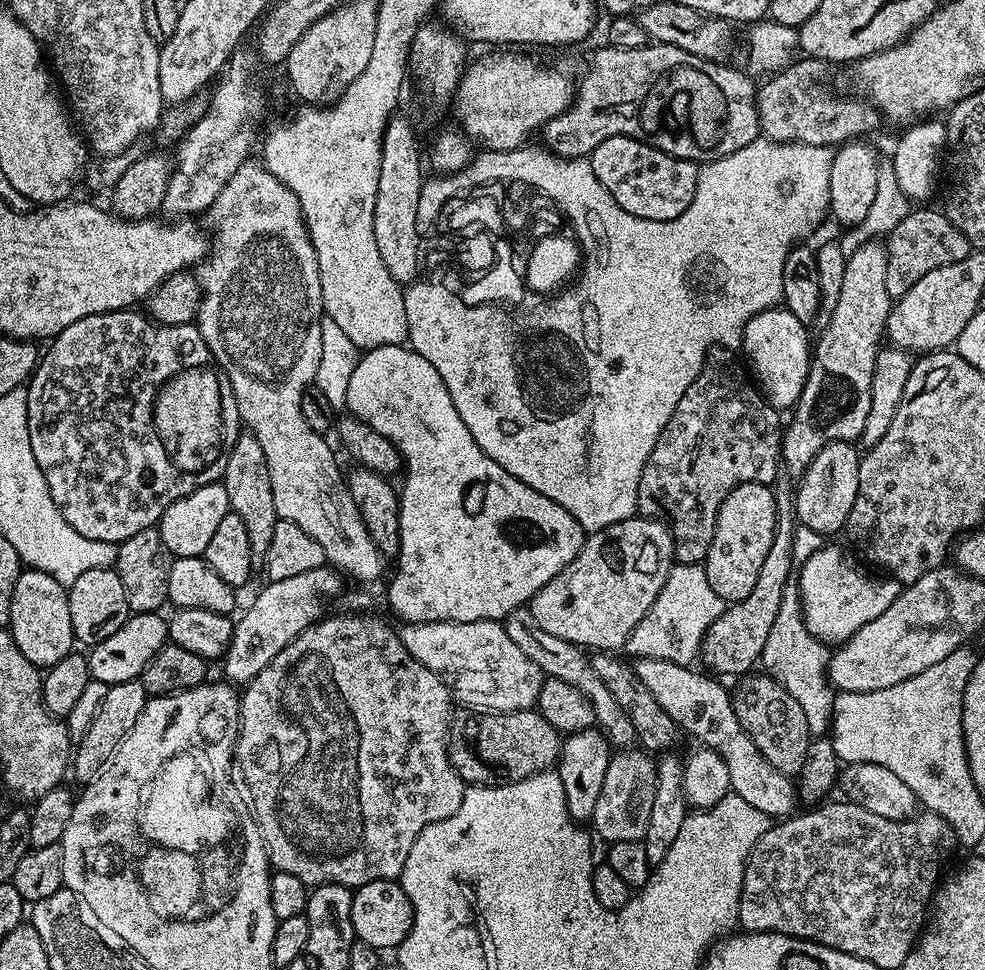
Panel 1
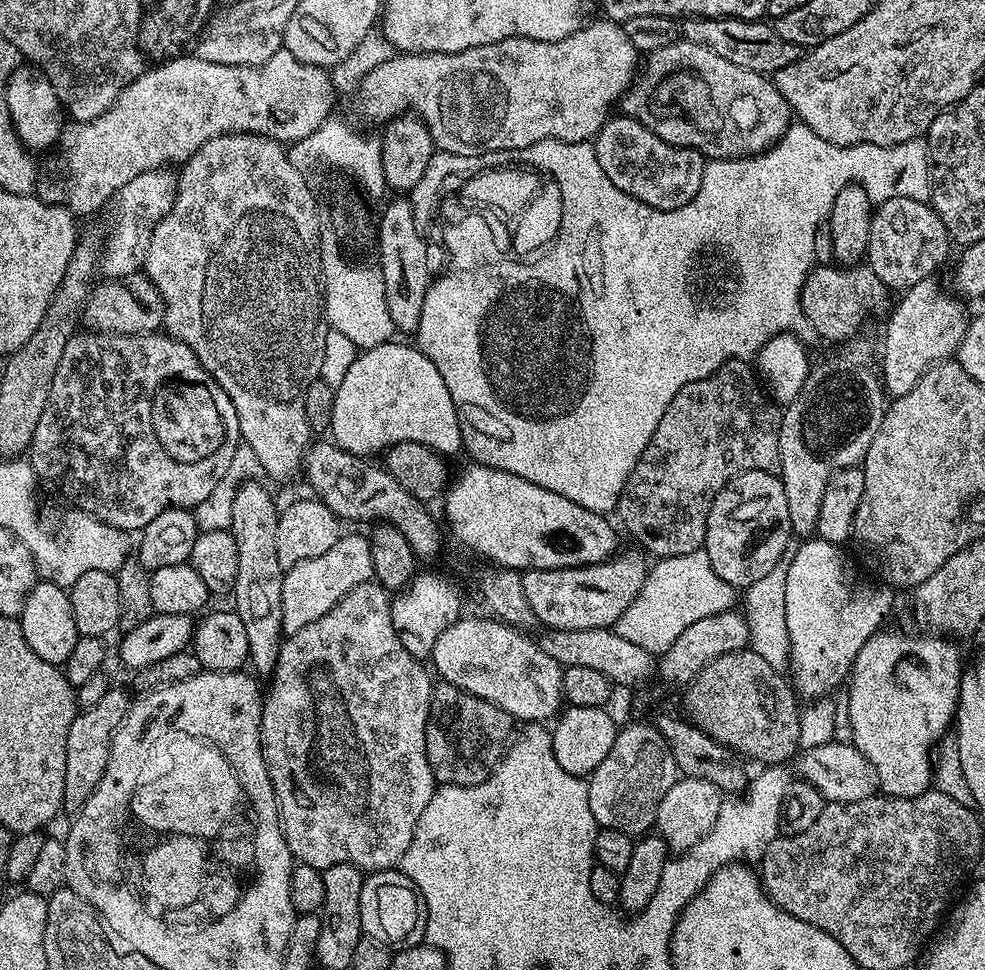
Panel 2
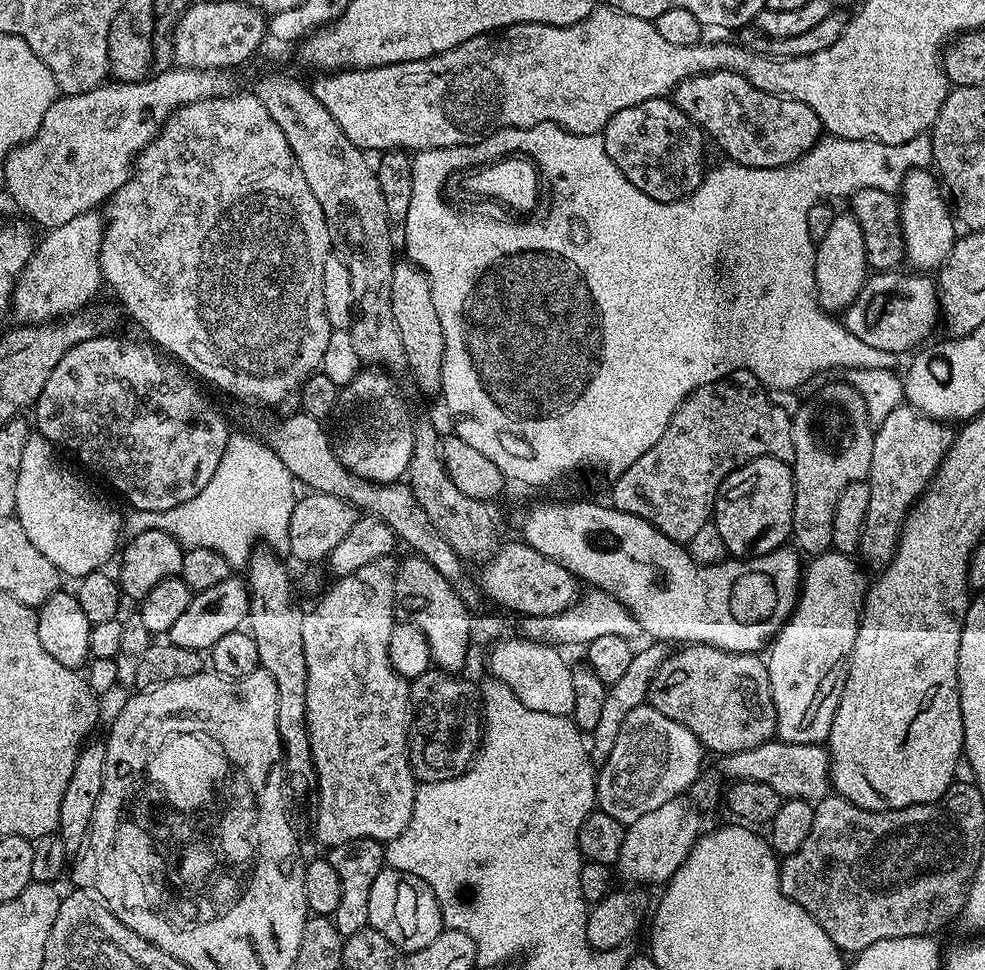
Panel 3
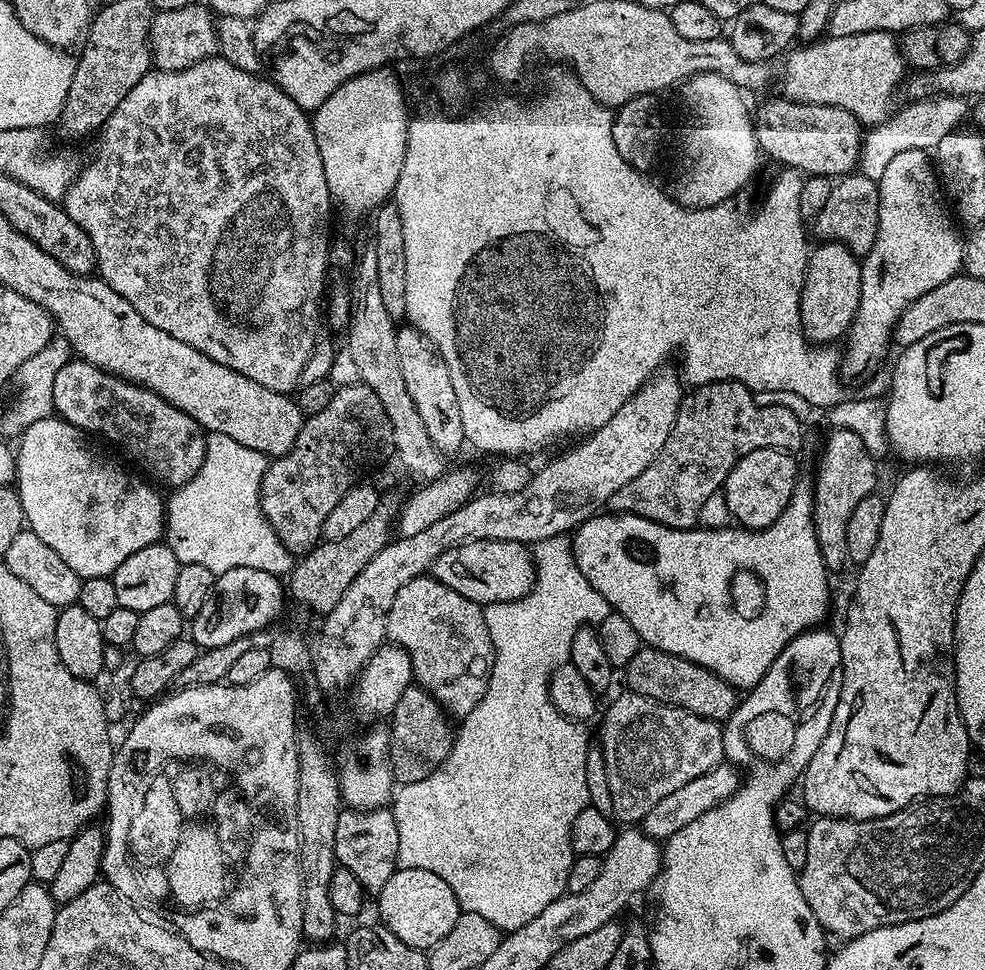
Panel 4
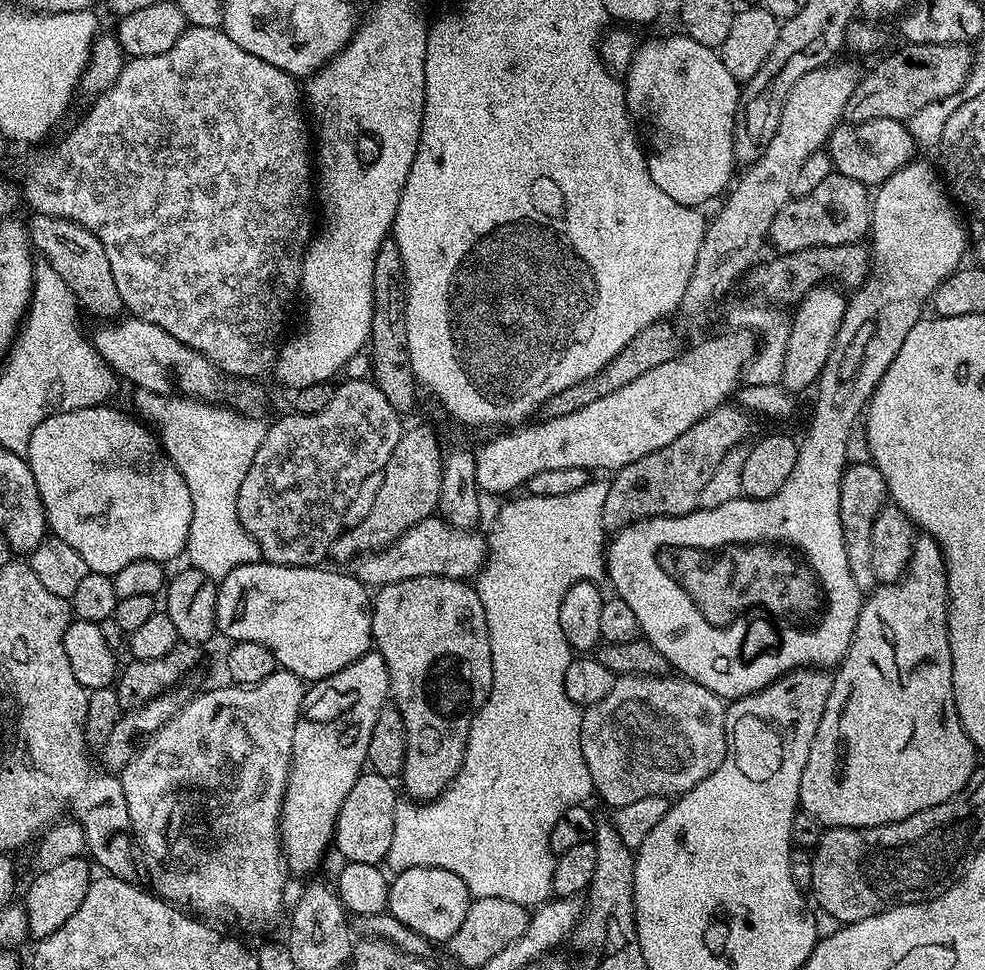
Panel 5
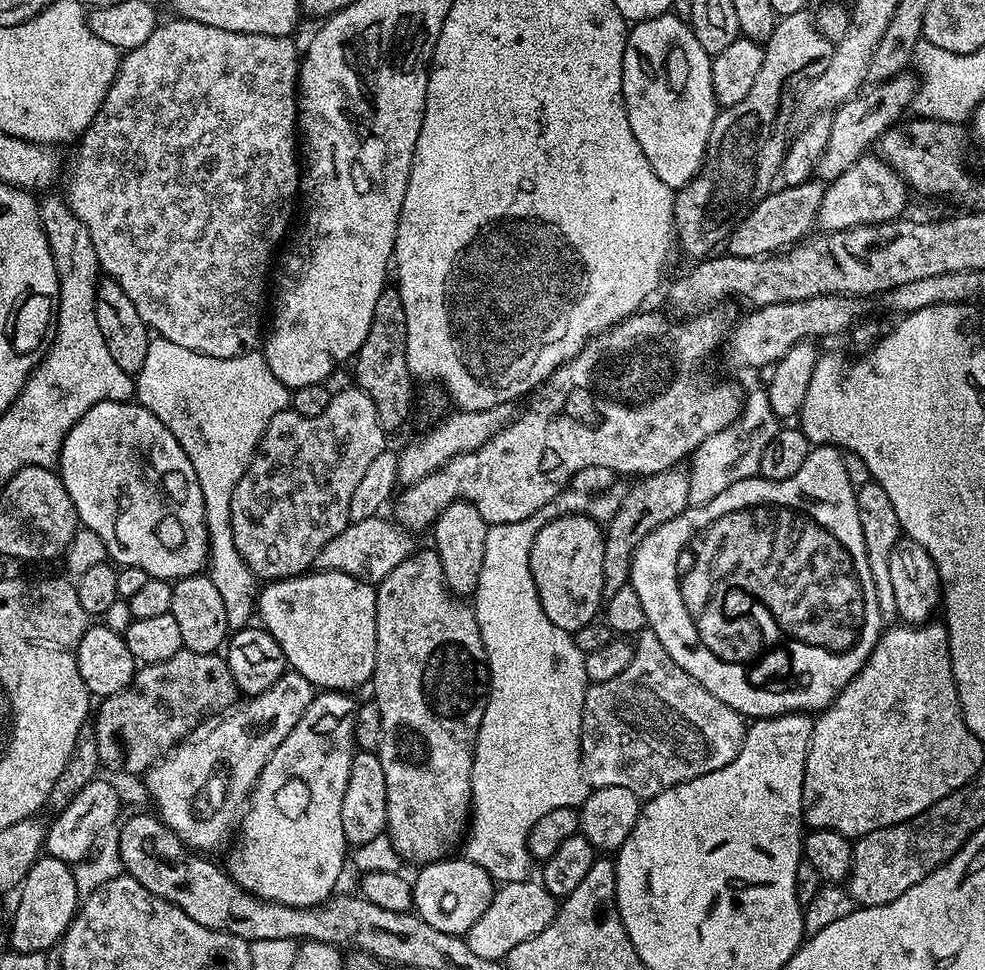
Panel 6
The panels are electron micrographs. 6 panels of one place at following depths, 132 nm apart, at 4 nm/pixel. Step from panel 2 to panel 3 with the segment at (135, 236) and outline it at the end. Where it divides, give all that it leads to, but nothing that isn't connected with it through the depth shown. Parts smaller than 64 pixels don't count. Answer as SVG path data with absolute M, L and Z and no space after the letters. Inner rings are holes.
M93 210L86 214L78 214L78 218L70 218L70 222L66 222L62 226L47 229L41 240L39 237L30 262L24 267L24 272L16 280L16 285L12 291L10 312L15 319L16 316L20 319L17 321L21 325L44 326L62 316L70 316L93 303L92 299L95 298L96 291L102 288L100 251L104 237L104 222L105 217L99 211Z

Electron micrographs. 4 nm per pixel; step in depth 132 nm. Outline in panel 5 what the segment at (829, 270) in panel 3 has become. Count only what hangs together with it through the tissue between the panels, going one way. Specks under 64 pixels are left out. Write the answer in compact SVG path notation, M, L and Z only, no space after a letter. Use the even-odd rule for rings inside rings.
M825 282L817 284L809 290L804 299L795 305L790 316L790 338L786 342L786 362L782 362L780 384L793 394L799 394L813 387L819 380L826 366L826 358L830 358L830 346L834 346L834 338L838 338L838 326L842 326L842 318L846 314L848 300L839 287Z

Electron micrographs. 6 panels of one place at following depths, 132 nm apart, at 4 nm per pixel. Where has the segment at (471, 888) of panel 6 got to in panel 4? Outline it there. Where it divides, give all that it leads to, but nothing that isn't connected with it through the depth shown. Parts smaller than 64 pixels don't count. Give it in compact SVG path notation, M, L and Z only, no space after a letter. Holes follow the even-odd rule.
M397 867L396 872L382 886L378 894L380 900L380 916L384 927L389 928L406 946L414 946L421 950L434 947L450 930L454 927L454 922L458 922L460 917L460 903L458 898L454 898L454 890L438 878L430 870L418 870L417 868Z

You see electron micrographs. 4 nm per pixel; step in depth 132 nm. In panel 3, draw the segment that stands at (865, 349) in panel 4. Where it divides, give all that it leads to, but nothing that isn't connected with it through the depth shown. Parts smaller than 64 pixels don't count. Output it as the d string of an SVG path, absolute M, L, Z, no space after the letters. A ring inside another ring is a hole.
M913 168L906 174L898 199L902 252L907 263L909 260L916 270L939 269L958 239L958 224L941 181L928 168Z

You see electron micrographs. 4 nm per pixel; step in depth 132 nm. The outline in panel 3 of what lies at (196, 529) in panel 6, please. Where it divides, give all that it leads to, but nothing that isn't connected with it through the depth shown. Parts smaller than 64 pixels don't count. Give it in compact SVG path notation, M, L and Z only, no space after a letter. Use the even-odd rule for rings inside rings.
M37 435L35 438L28 439L26 442L26 450L22 452L22 470L18 470L18 502L16 503L14 516L15 519L20 521L22 530L26 530L26 535L30 538L30 542L34 542L34 544L38 546L38 550L42 550L42 552L46 554L46 558L50 558L52 565L55 566L61 574L65 577L73 576L73 578L79 578L91 572L101 571L101 569L107 565L104 563L106 563L112 555L112 559L117 555L118 549L122 544L122 512L119 512L110 501L103 500L103 498L75 472L75 470L77 471L75 467L72 467L73 469L67 468L67 466L60 461L59 455L61 456L61 453L57 451L46 437Z

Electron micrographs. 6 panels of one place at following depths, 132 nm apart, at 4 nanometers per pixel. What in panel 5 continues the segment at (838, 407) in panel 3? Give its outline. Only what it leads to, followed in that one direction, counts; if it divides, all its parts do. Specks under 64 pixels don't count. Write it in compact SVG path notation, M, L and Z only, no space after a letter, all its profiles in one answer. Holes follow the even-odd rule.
M848 464L845 467L838 498L838 510L842 514L842 538L846 542L846 562L850 562L850 574L864 594L871 592L878 584L874 574L874 546L870 544L870 532L874 530L874 520L888 499L886 478L882 478L875 464Z

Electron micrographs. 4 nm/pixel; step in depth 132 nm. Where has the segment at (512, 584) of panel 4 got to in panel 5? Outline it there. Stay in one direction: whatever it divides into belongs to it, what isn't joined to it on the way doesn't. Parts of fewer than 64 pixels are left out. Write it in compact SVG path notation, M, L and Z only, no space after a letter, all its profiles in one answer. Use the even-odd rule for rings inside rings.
M433 514L410 526L410 530L403 532L394 543L386 546L381 552L357 556L352 560L350 568L356 579L376 590L394 582L406 582L406 578L423 576L441 576L468 582L480 575L480 570L488 558L487 539L483 535L479 536L477 532L452 528L439 515Z

